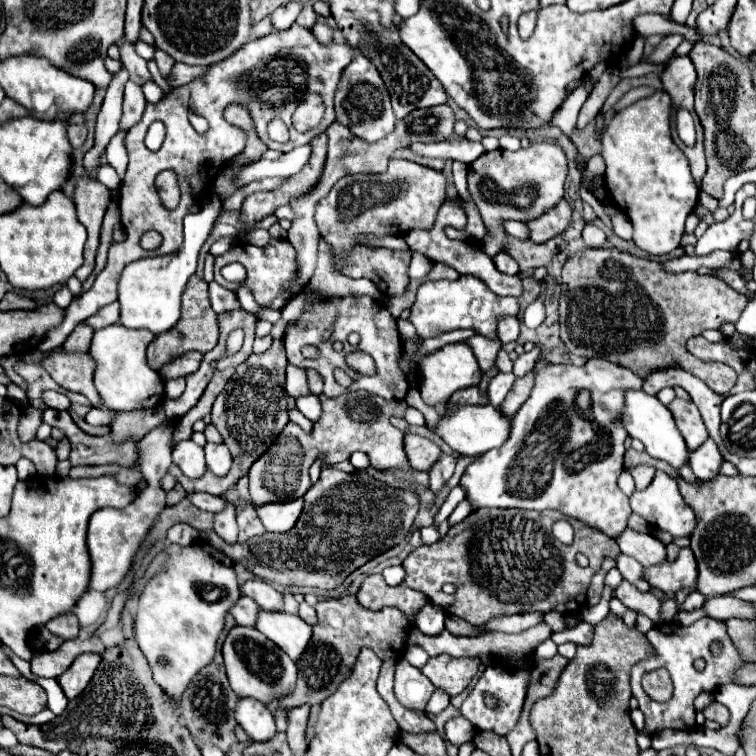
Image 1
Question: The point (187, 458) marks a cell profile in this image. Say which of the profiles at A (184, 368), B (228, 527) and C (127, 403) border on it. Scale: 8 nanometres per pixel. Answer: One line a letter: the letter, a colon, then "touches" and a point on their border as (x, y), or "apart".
A: apart
B: apart
C: apart

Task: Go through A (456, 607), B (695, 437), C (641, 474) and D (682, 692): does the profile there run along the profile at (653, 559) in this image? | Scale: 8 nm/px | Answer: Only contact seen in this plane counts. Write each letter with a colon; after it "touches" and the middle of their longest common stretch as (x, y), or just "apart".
A: touches (617, 545)
B: apart
C: apart
D: apart

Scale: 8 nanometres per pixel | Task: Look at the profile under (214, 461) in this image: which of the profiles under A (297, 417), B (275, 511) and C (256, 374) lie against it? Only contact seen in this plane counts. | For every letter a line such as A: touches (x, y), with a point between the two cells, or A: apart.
A: apart
B: apart
C: touches (230, 467)

